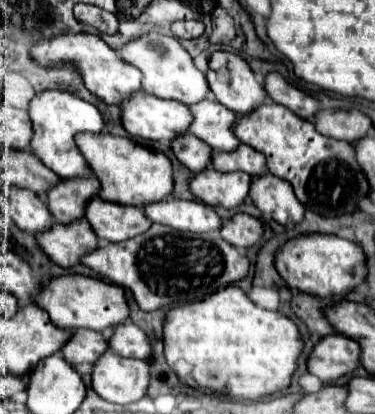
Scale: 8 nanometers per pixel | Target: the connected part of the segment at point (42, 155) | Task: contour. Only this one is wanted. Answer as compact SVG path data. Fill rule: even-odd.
M46 90L38 92L32 102L30 102L30 120L34 124L34 138L32 138L32 152L50 168L54 170L60 178L84 178L84 176L94 176L92 168L84 160L82 152L76 146L76 134L82 132L92 132L100 134L104 132L106 124L98 108L90 102L84 102L82 98L70 94L70 92L60 92L60 90Z

